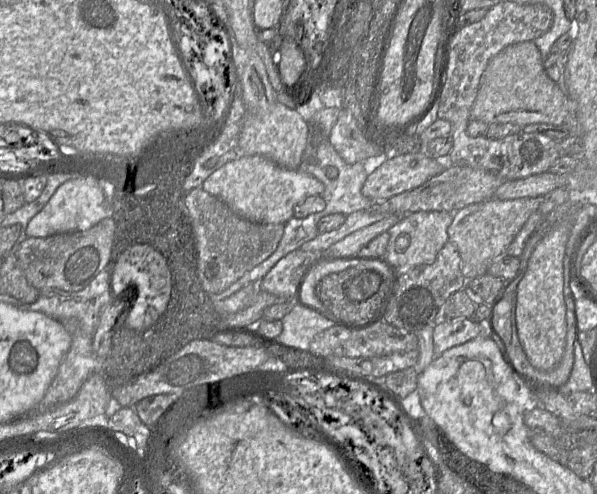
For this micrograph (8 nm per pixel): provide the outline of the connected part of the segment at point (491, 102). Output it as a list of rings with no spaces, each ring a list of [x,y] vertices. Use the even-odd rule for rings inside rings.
[[[533,41],[519,42],[509,45],[505,47],[503,50],[501,50],[488,62],[481,76],[477,96],[471,109],[471,119],[481,120],[488,124],[515,123],[522,127],[527,124],[562,124],[566,119],[570,117],[571,117],[571,100],[567,96],[567,94],[562,90],[562,88],[547,75],[546,68],[543,63],[543,57],[541,56],[539,49],[536,47]]]

